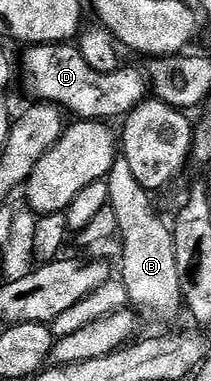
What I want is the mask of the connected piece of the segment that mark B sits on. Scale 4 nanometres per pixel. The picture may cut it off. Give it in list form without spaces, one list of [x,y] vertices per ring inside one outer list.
[[[124,155],[118,156],[111,167],[109,182],[109,206],[119,218],[119,241],[121,245],[121,273],[119,280],[127,287],[130,302],[142,314],[150,313],[161,321],[169,321],[177,312],[182,312],[183,298],[179,283],[179,263],[175,263],[175,243],[168,220],[157,214],[150,190],[144,189],[135,179]]]

